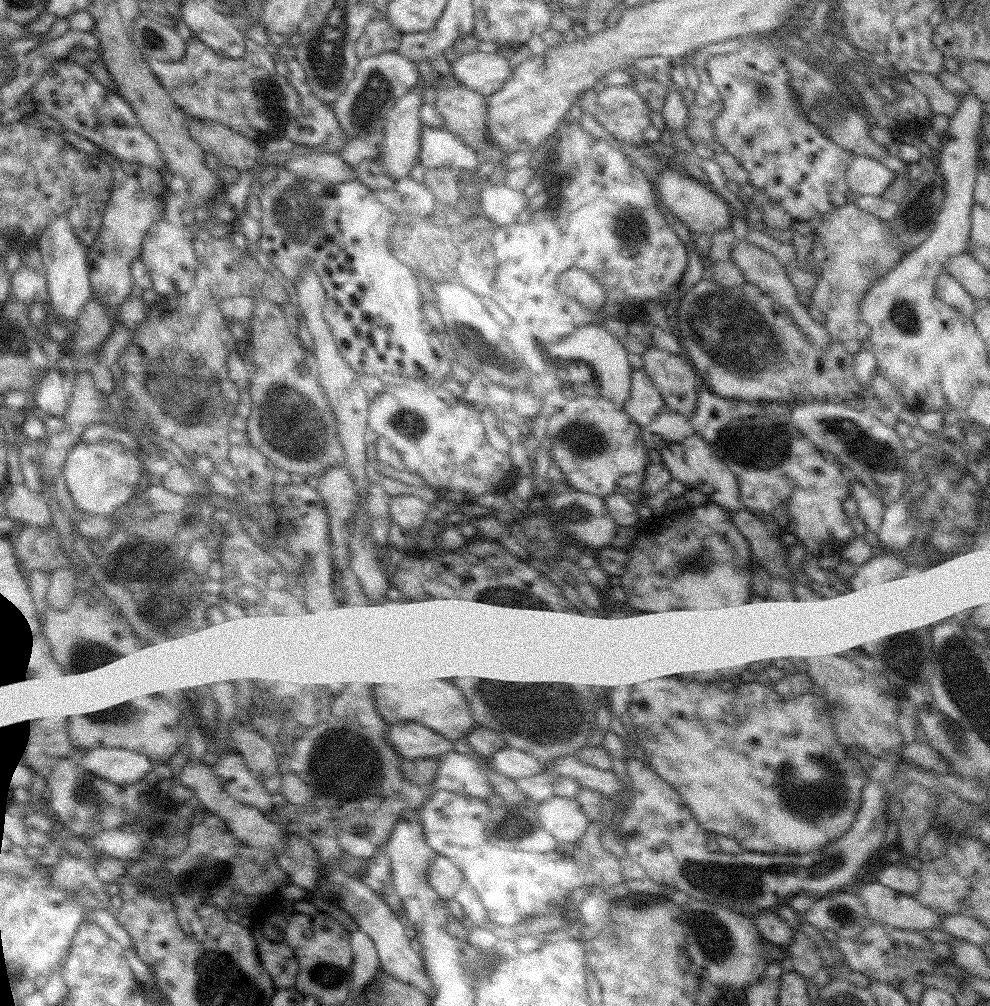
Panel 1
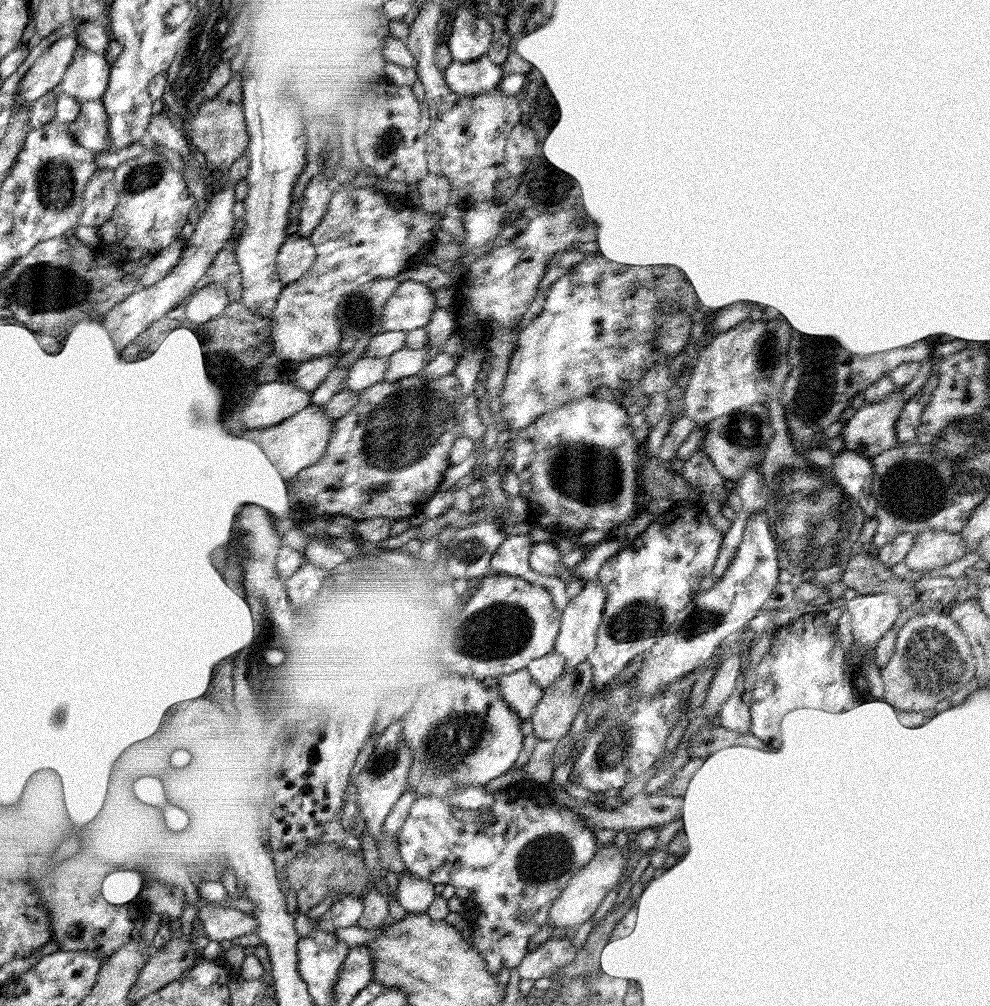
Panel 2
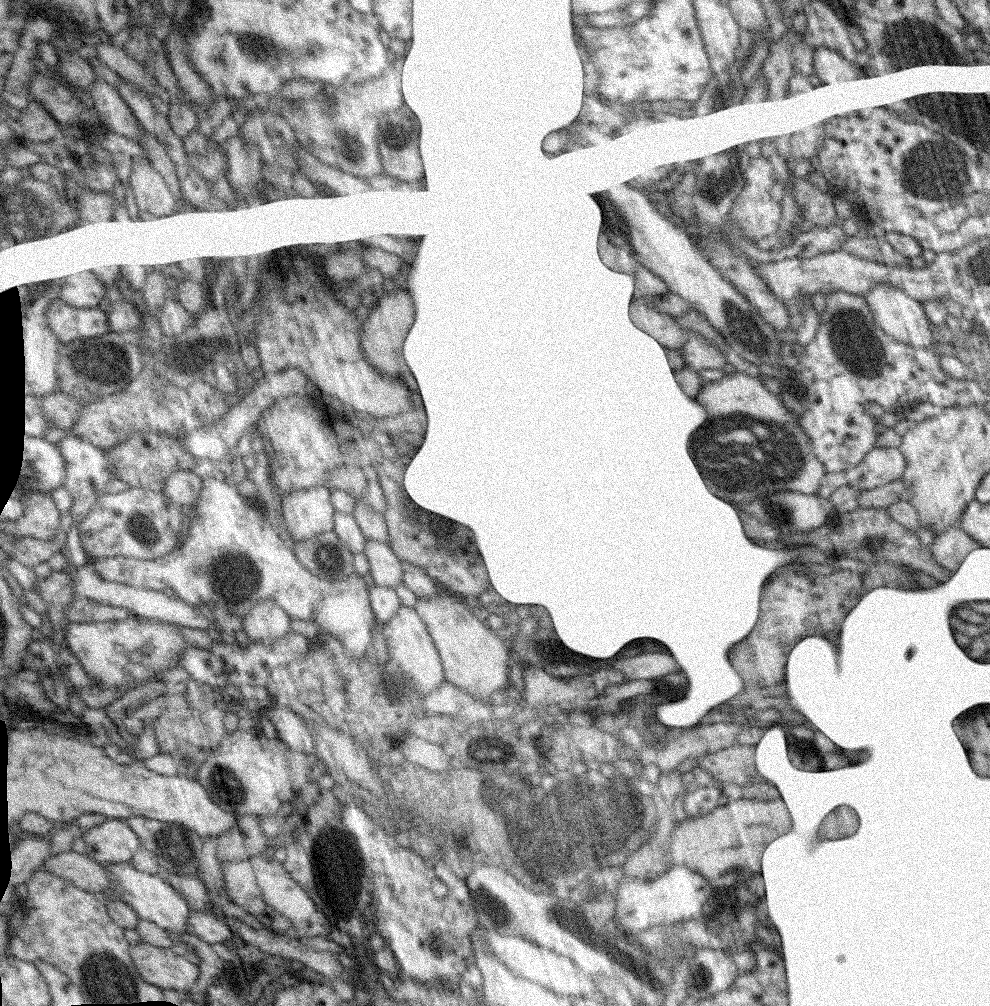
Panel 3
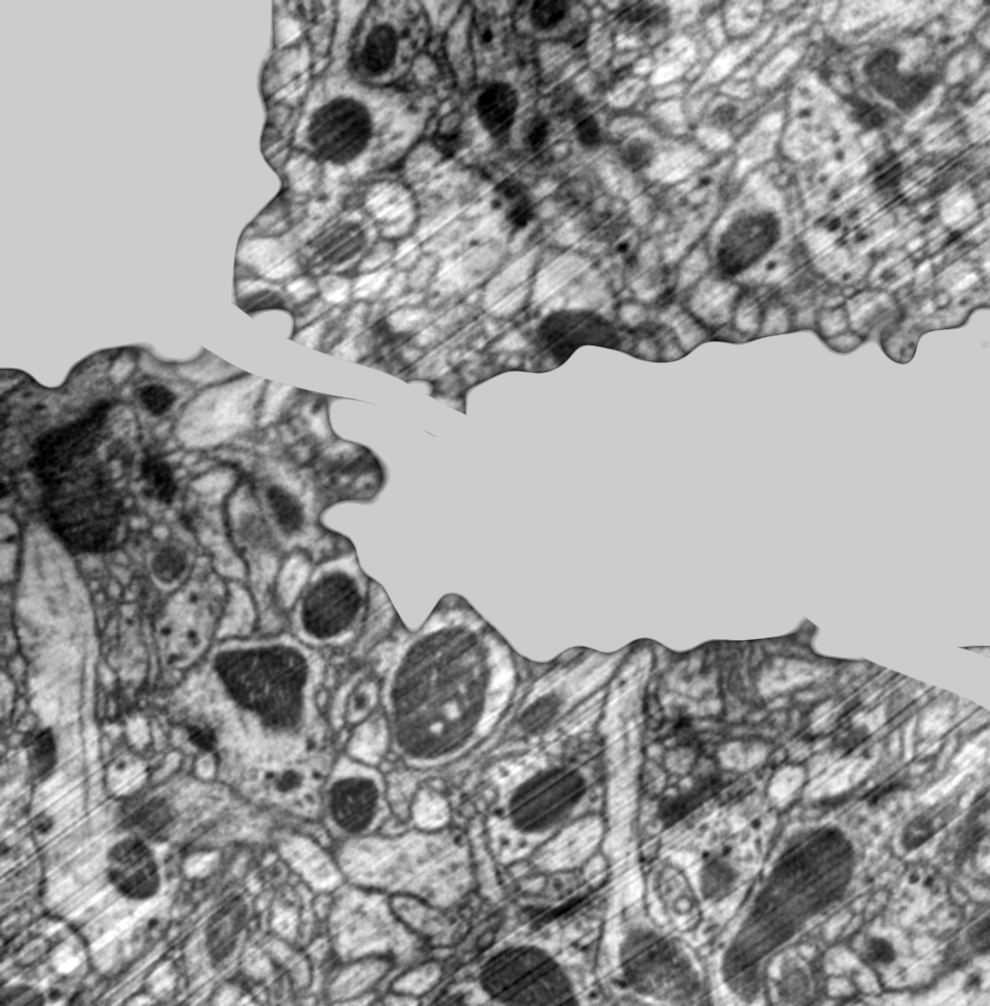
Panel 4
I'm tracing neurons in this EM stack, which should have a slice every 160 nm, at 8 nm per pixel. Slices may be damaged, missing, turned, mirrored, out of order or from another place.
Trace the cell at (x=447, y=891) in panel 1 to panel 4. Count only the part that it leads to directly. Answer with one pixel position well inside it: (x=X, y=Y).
(x=303, y=170)

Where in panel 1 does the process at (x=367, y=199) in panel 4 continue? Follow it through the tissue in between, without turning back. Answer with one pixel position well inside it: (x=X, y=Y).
(x=563, y=817)

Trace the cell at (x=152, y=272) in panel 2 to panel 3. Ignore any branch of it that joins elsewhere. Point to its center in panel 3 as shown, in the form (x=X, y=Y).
(x=291, y=727)

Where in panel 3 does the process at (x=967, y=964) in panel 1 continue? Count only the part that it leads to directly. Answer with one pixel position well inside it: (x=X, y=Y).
(x=115, y=115)

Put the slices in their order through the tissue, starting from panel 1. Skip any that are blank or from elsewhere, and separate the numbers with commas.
1, 2, 3, 4

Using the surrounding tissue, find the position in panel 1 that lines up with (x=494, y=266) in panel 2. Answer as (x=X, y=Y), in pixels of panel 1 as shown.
(x=641, y=842)

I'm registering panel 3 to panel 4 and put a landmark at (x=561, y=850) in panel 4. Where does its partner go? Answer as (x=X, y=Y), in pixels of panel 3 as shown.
(x=920, y=342)

